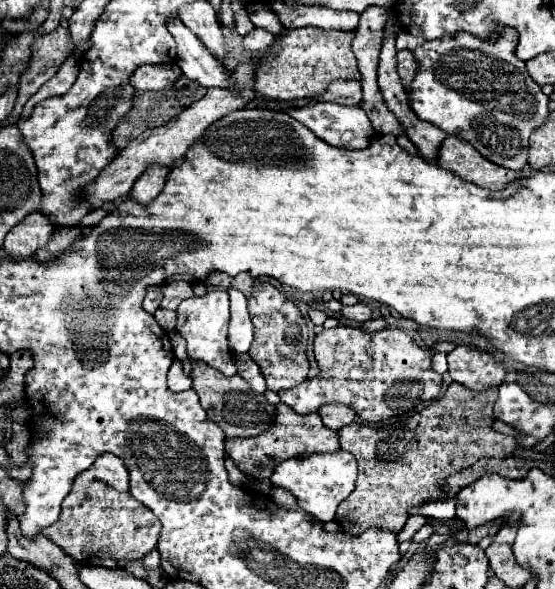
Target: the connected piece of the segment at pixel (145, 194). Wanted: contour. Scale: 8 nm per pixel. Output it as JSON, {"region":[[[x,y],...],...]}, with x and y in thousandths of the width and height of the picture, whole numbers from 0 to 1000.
{"region":[[[268,280],[261,294],[243,307],[236,334],[258,348],[265,348],[272,338],[283,334],[286,324],[294,324],[297,301],[305,294],[305,284],[297,280]]]}

